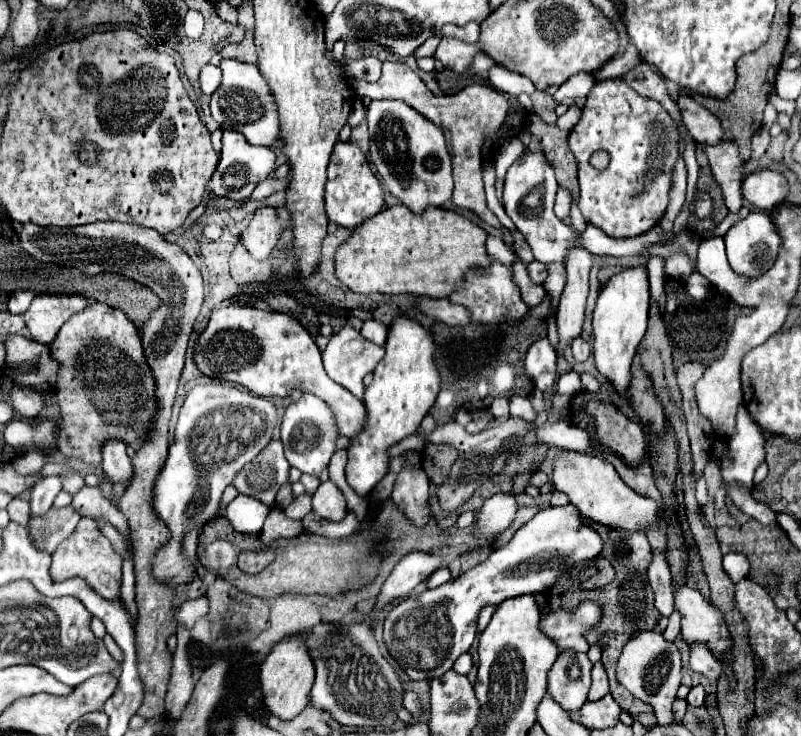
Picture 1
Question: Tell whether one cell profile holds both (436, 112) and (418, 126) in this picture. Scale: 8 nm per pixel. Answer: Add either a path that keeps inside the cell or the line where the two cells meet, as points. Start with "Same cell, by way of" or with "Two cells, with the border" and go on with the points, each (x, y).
Two cells, with the border (390, 99), (405, 102), (405, 104), (411, 106), (419, 114), (422, 114), (435, 126), (441, 128), (446, 138), (449, 153)

